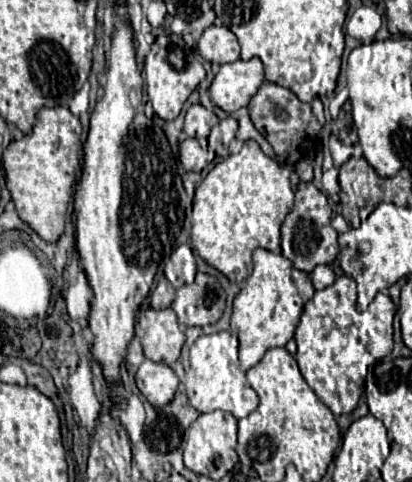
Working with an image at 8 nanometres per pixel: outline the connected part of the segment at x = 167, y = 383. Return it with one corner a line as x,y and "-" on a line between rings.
145,359
137,373
135,381
139,385
139,391
151,401
151,405
165,405
175,395
175,389
179,385
179,379
175,371
165,363
155,363
151,359

